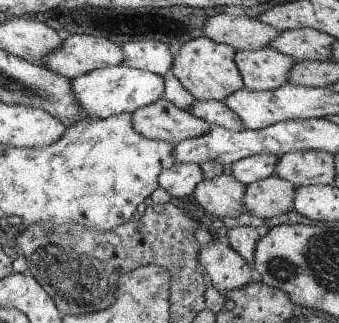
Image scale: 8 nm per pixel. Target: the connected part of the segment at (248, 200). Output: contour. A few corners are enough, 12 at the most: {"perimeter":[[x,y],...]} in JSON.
{"perimeter":[[277,175],[246,185],[249,215],[267,220],[292,210],[296,188]]}

